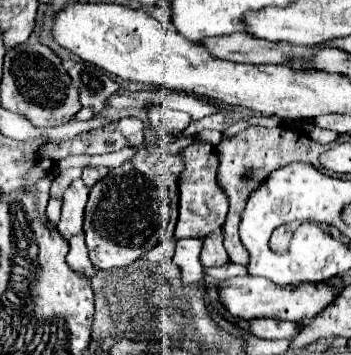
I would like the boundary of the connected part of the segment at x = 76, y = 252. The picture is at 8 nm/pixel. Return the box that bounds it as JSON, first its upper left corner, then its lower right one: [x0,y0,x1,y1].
[67,236,95,278]

